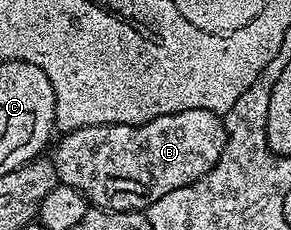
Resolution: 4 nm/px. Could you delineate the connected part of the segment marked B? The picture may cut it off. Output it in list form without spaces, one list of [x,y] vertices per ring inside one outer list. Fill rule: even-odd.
[[[193,108],[173,112],[169,116],[157,116],[140,126],[129,124],[109,124],[108,126],[90,126],[66,131],[59,143],[56,141],[53,161],[55,169],[65,173],[62,185],[73,188],[83,195],[92,207],[101,210],[138,210],[146,211],[165,192],[173,192],[173,188],[181,188],[196,182],[215,167],[227,142],[227,127],[224,119],[211,110]]]

